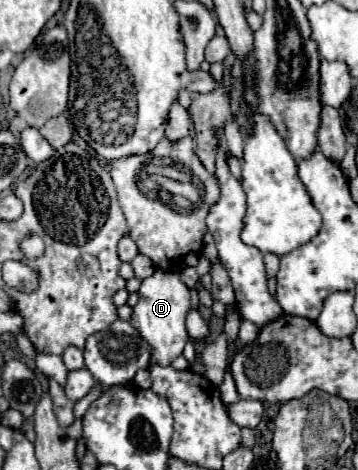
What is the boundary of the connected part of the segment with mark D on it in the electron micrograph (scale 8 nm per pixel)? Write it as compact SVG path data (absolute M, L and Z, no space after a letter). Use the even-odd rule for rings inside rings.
M156 269L152 277L142 281L138 297L140 299L132 309L130 323L140 331L144 341L152 347L152 363L168 367L176 357L182 355L184 345L188 343L186 315L190 311L190 289L182 283L178 273Z

